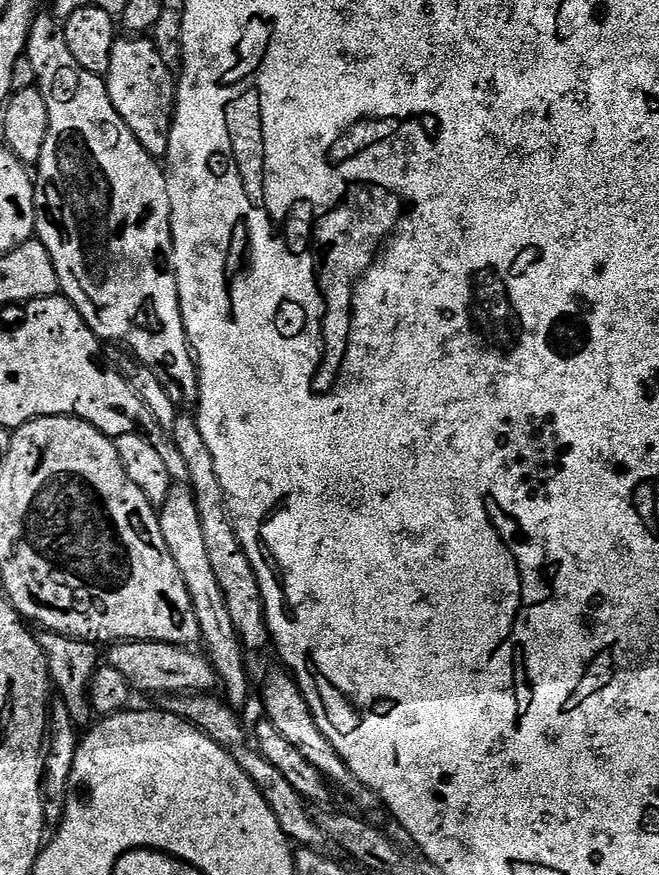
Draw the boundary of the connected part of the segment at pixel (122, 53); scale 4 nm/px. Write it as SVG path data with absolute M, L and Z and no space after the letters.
M148 38L117 39L106 83L110 102L114 102L114 110L118 110L126 126L130 126L134 138L138 138L138 142L153 158L167 157L172 117L176 114L178 80L162 62L153 41Z

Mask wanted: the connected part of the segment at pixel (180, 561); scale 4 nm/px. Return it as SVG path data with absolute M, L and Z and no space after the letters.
M172 487L166 502L159 505L158 515L162 526L162 538L166 538L166 550L170 550L170 558L174 558L174 566L178 566L178 574L182 574L182 582L186 582L186 590L190 590L190 602L194 604L202 642L207 646L205 649L216 671L216 677L221 686L222 684L224 686L225 703L233 712L243 713L250 694L250 682L244 662L246 652L240 636L234 630L234 622L231 621L226 598L222 598L218 578L210 563L206 542L202 535L202 522L198 518L196 498L192 495L191 487Z

